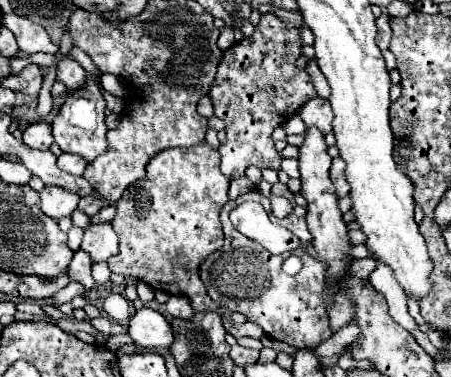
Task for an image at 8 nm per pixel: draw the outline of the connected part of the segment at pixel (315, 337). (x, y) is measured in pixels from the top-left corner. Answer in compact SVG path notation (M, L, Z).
M283 182L273 184L271 194L285 196L293 204L293 214L287 216L287 218L278 219L272 214L270 199L264 196L260 199L260 203L268 212L271 221L291 230L303 242L303 246L299 250L291 252L291 254L295 254L303 260L301 272L295 274L295 276L285 274L283 262L289 258L287 254L273 256L265 248L261 248L259 244L255 244L253 240L249 240L247 236L243 236L241 232L237 232L233 228L233 224L229 220L229 210L235 208L243 200L243 196L239 196L236 200L229 200L221 210L225 244L223 244L223 248L213 252L201 264L199 276L201 276L201 280L207 288L207 294L217 304L221 304L223 308L229 308L231 312L245 314L249 322L259 324L263 328L263 332L267 336L271 336L273 340L287 342L295 348L315 348L317 344L325 342L331 336L327 314L325 314L325 302L323 302L323 296L321 296L323 288L325 288L327 266L323 266L319 260L305 254L305 248L311 242L311 234L309 234L307 222L305 222L307 212L305 212L305 208L295 204L295 196L293 196L293 192L289 192L287 184L283 184Z

